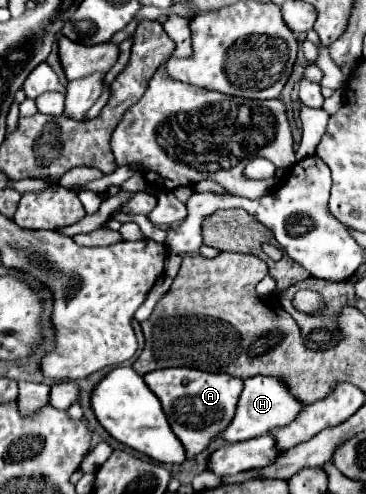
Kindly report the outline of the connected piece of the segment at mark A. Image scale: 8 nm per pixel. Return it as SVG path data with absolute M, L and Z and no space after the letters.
M189 367L151 371L143 379L161 401L163 413L167 415L173 433L185 447L187 459L193 459L197 453L201 453L209 445L209 441L229 425L239 393L243 389L243 381L237 377L225 373L205 373Z

